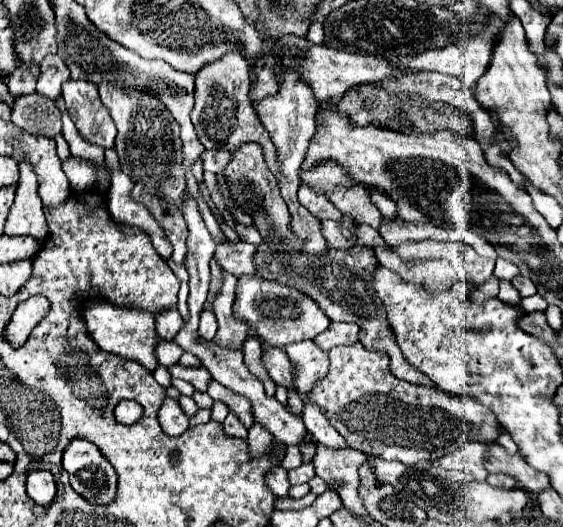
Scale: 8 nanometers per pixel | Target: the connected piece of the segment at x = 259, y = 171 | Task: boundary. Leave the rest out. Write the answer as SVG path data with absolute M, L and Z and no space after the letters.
M259 143L241 145L241 149L233 153L231 165L227 165L225 177L231 193L235 195L235 201L253 217L253 225L263 237L263 243L255 251L257 275L267 277L267 281L281 281L289 287L301 289L305 295L317 301L317 305L331 321L357 323L361 327L361 343L371 351L387 353L391 357L389 367L397 379L405 379L417 385L433 385L423 373L417 373L417 369L413 369L413 365L401 357L401 349L397 349L397 341L385 317L383 301L373 287L373 275L379 265L375 251L371 247L351 247L345 251L329 247L329 255L325 257L303 255L301 243L289 233L289 211L277 189L277 179L267 169Z

